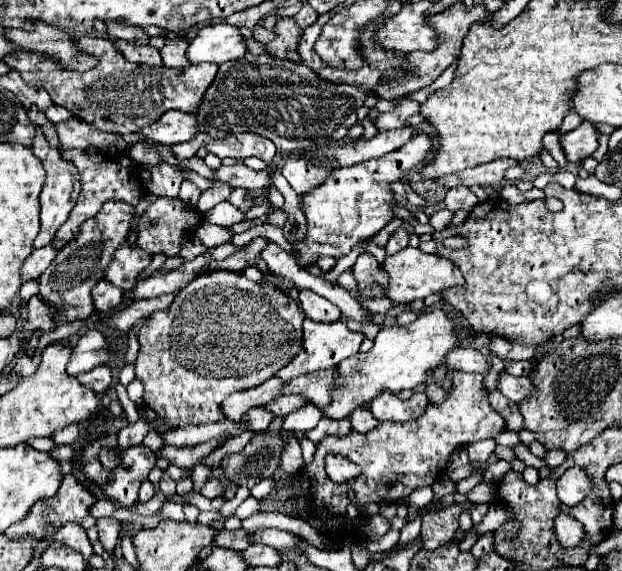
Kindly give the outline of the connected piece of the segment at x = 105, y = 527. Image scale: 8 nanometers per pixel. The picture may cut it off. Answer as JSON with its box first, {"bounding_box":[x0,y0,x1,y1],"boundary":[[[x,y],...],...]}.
{"bounding_box":[96,518,122,552],"boundary":[[[98,518],[96,520],[96,528],[98,528],[100,544],[104,546],[106,552],[112,552],[116,542],[118,542],[118,536],[122,532],[122,524],[112,520],[112,518]]]}

